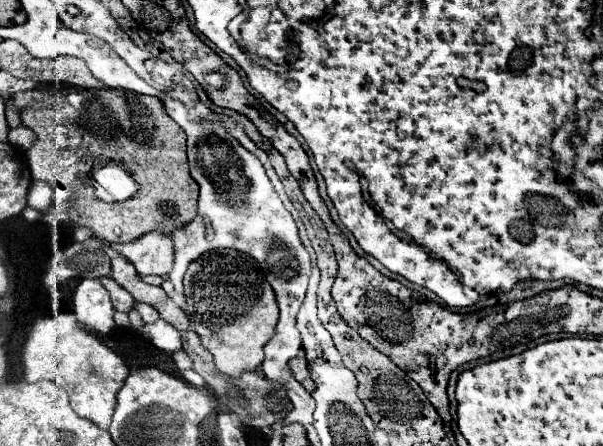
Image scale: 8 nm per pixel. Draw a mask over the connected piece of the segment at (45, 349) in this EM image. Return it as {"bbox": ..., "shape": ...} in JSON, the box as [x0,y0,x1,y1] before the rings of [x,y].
{"bbox":[23,312,129,430],"shape":[[[59,312],[49,318],[39,318],[31,324],[23,346],[23,374],[25,382],[53,380],[71,398],[71,408],[81,418],[91,420],[107,430],[111,424],[115,396],[129,376],[125,362],[109,350],[95,334],[85,330],[73,312]]]}

